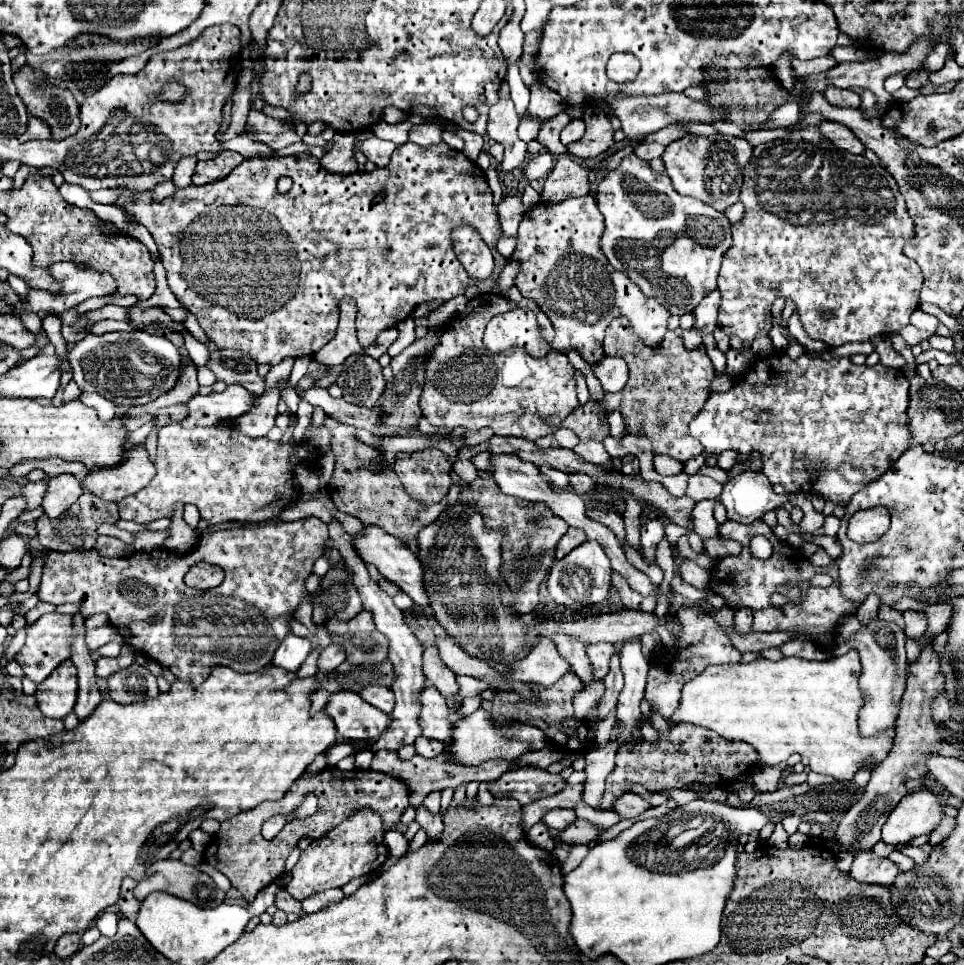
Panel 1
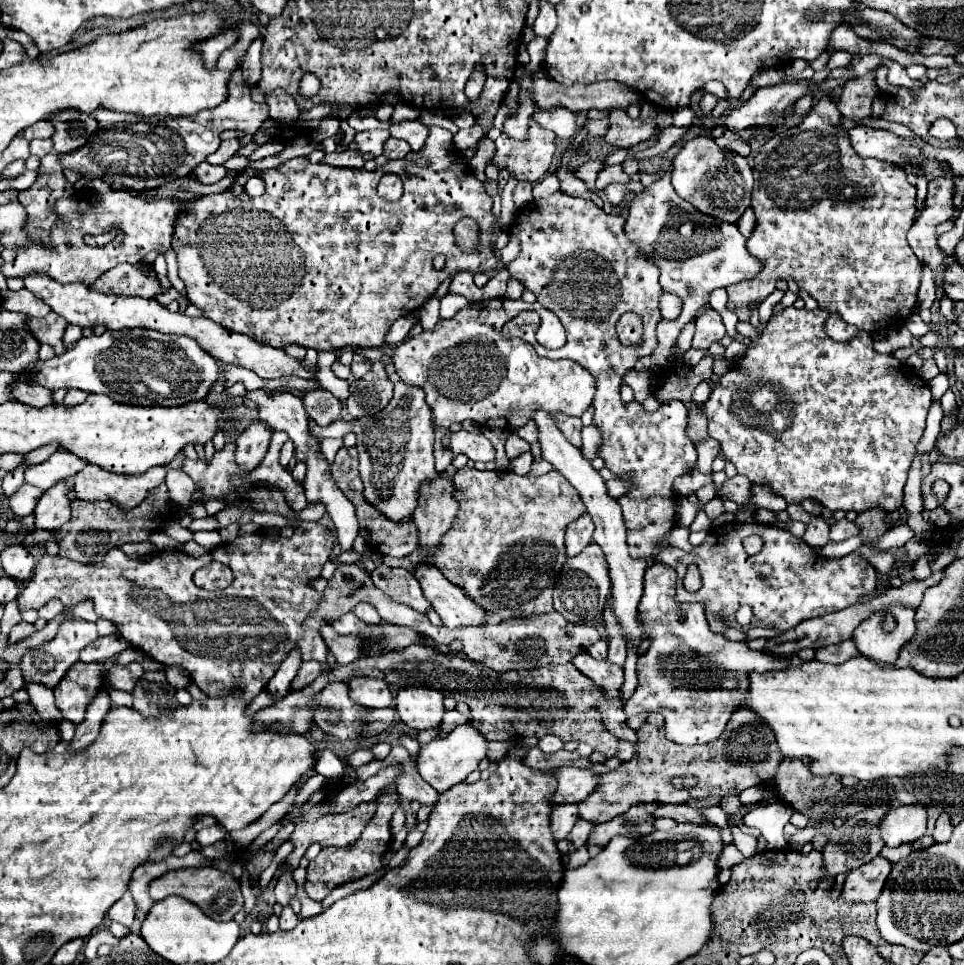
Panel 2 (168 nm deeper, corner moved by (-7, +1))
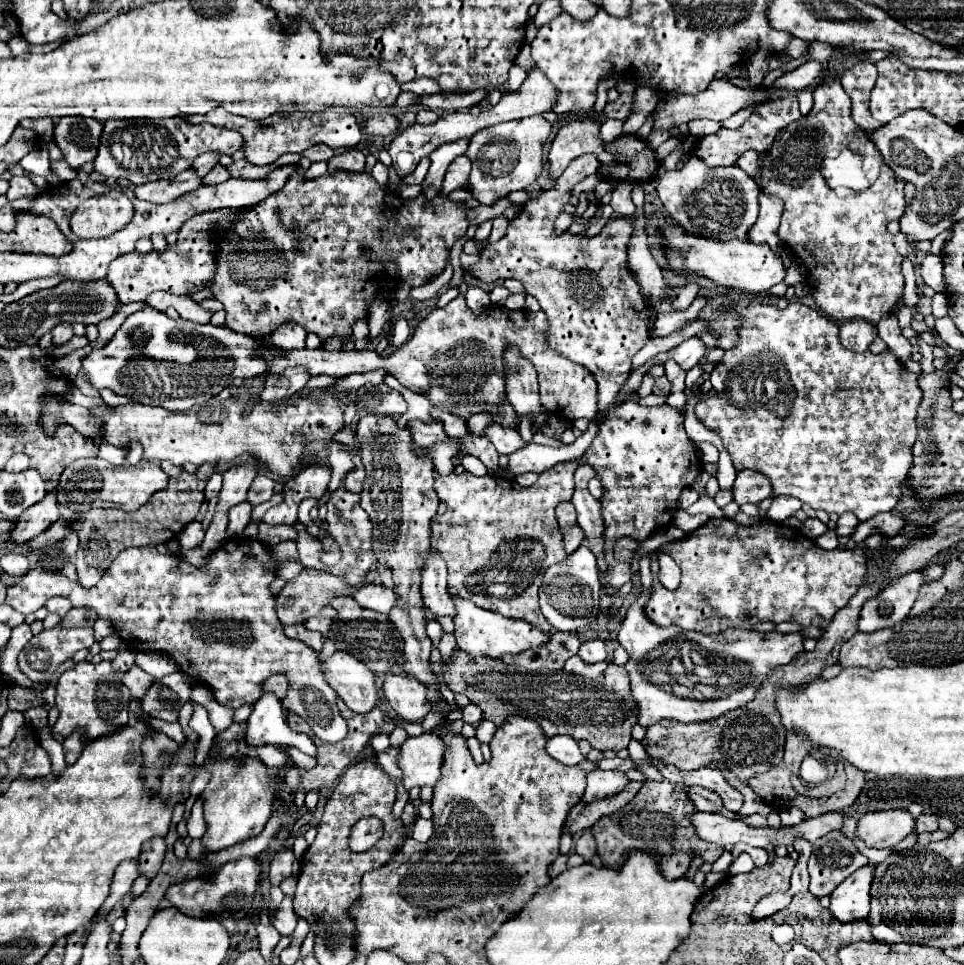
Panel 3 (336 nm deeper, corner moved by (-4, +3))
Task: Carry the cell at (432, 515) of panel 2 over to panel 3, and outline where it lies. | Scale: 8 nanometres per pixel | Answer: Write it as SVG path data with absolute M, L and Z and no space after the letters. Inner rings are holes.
M430 553L426 567L422 571L422 597L424 607L434 615L434 619L440 617L456 617L456 605L448 597L446 591L446 569L444 561L440 561L438 553Z

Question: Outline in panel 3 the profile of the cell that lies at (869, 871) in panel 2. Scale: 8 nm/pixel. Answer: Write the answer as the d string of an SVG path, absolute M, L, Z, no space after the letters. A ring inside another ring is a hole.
M860 867L844 883L840 883L830 895L830 915L842 923L858 921L868 915L868 889L872 883L872 867Z

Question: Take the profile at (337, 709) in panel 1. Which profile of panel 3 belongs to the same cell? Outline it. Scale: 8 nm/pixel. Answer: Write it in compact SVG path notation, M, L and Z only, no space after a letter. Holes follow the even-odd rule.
M230 539L208 557L206 567L196 569L176 555L160 555L156 547L132 547L120 553L116 561L112 561L108 573L104 573L100 583L92 589L84 589L80 583L70 581L62 573L48 573L44 569L32 569L16 585L8 587L6 603L24 615L34 613L36 609L44 607L46 601L56 595L70 599L74 607L88 605L98 613L98 617L112 621L116 633L120 635L126 647L130 647L132 651L168 653L186 675L198 679L204 685L210 685L216 701L224 707L238 709L242 705L256 703L258 695L262 693L262 681L274 673L284 673L290 685L288 695L282 699L284 709L292 709L294 713L298 713L312 727L316 737L320 737L322 741L336 743L344 739L348 731L346 721L340 717L340 711L336 707L336 693L324 681L324 673L320 673L318 653L306 647L302 641L288 639L282 631L280 621L276 621L276 611L274 611L276 597L270 593L268 585L272 579L278 577L276 573L282 563L274 561L268 553L270 553L268 547L264 547L260 541ZM222 621L246 623L250 629L248 641L234 643L232 639L222 639L218 635L222 631L214 629L214 625Z

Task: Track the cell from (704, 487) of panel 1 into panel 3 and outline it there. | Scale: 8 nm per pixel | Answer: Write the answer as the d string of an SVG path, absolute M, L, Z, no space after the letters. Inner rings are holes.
M740 471L732 491L734 491L734 501L738 505L744 505L744 503L758 505L764 499L774 495L770 479L758 471Z

